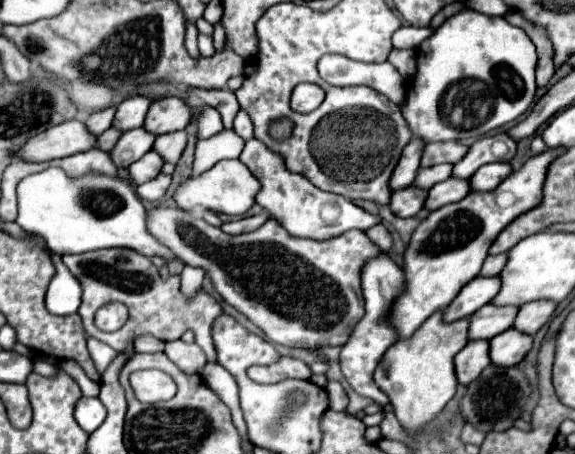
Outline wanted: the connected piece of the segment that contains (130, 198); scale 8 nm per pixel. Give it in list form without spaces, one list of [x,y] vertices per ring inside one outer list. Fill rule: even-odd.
[[[46,168],[38,174],[30,174],[24,180],[19,182],[17,186],[17,202],[18,202],[18,218],[16,224],[32,234],[38,234],[46,240],[48,248],[60,256],[64,254],[82,254],[82,252],[90,252],[90,250],[100,250],[100,248],[132,248],[138,250],[140,254],[146,254],[148,258],[152,256],[160,256],[166,262],[174,262],[176,256],[174,252],[166,250],[166,246],[162,246],[154,236],[150,236],[150,232],[146,230],[146,208],[142,204],[142,200],[136,194],[136,188],[128,182],[128,180],[120,180],[120,178],[108,178],[108,176],[100,176],[100,174],[88,174],[82,176],[78,180],[72,180],[64,174],[64,170],[60,168]],[[96,194],[114,194],[118,196],[118,208],[112,214],[96,214],[90,208],[90,198]]]

